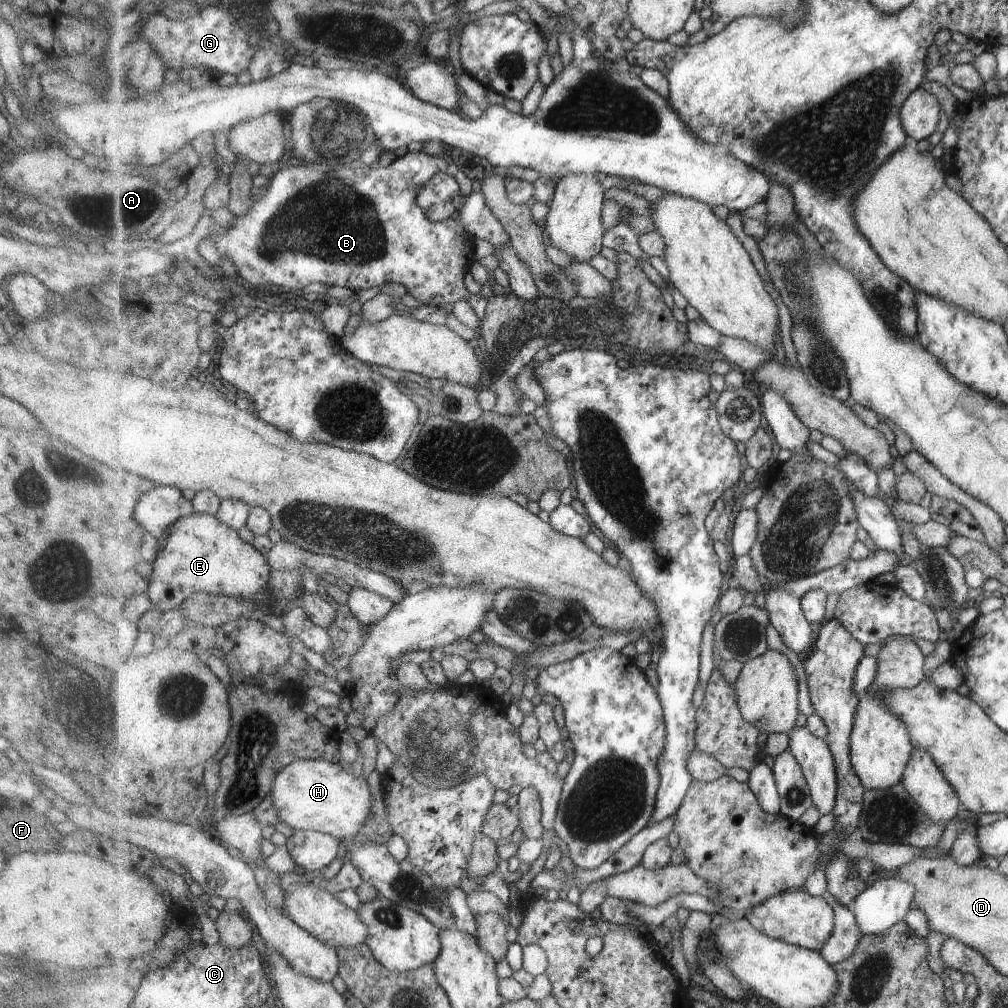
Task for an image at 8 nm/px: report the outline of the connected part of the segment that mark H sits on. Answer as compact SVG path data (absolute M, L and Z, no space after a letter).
M298 759L285 766L279 772L272 785L270 795L274 799L279 819L291 829L305 831L320 831L334 838L341 840L349 840L363 828L369 812L371 812L371 790L366 780L366 774L362 777L355 776L351 771L345 771L341 762L331 763L325 760Z

